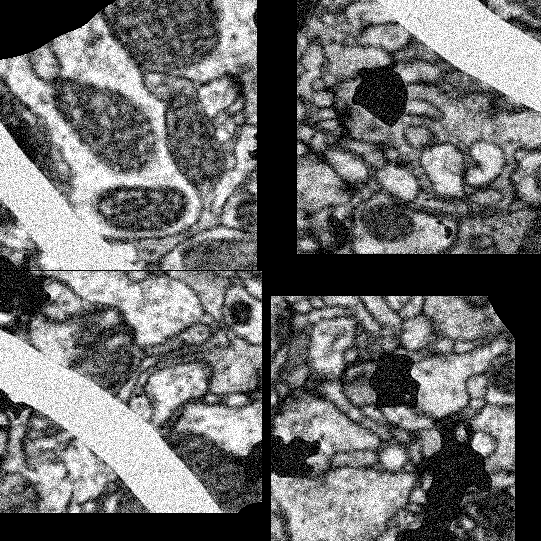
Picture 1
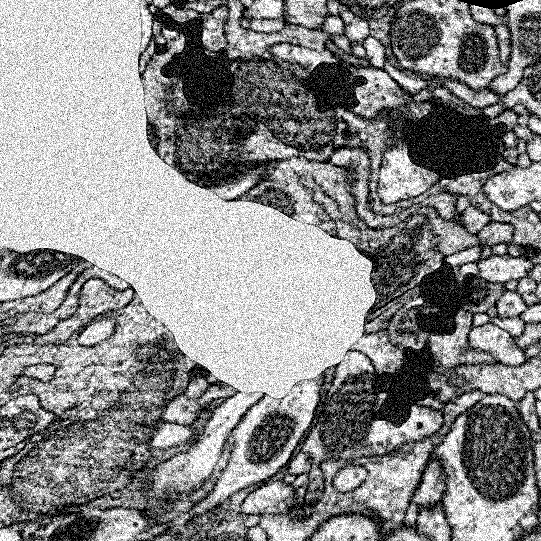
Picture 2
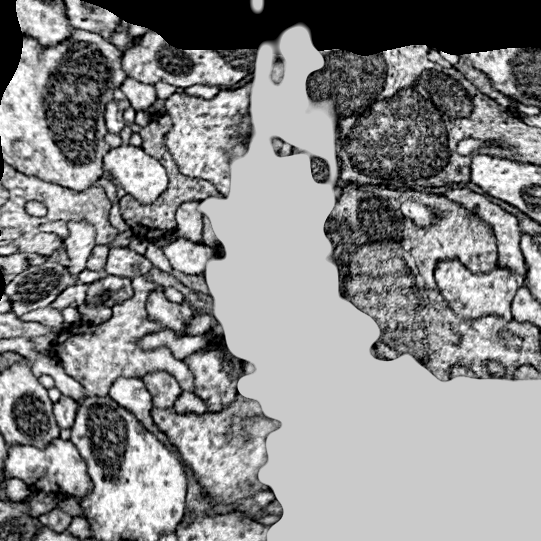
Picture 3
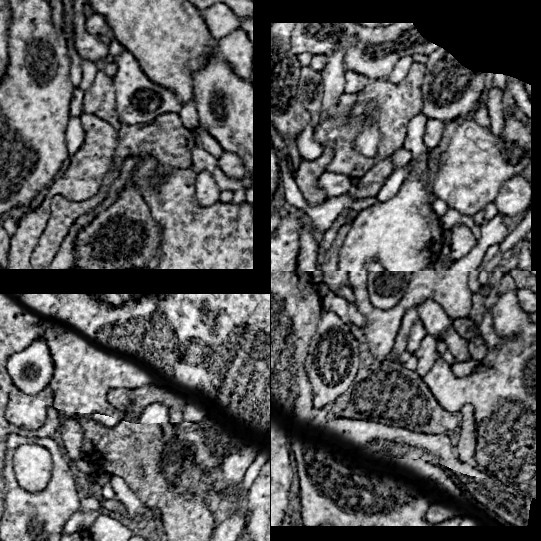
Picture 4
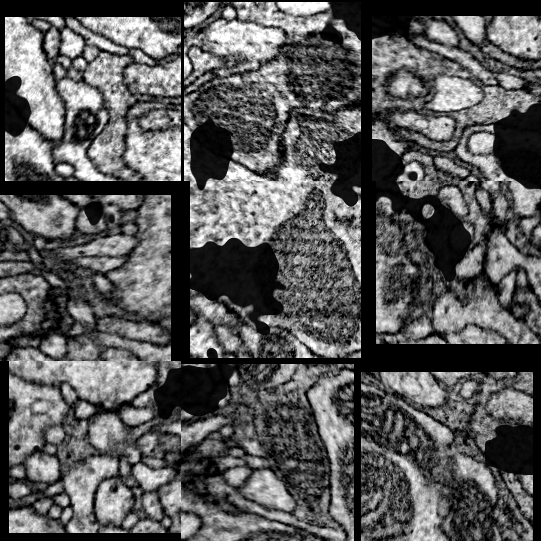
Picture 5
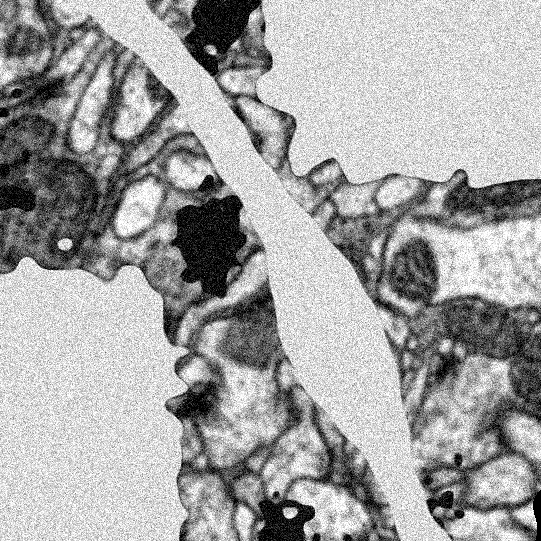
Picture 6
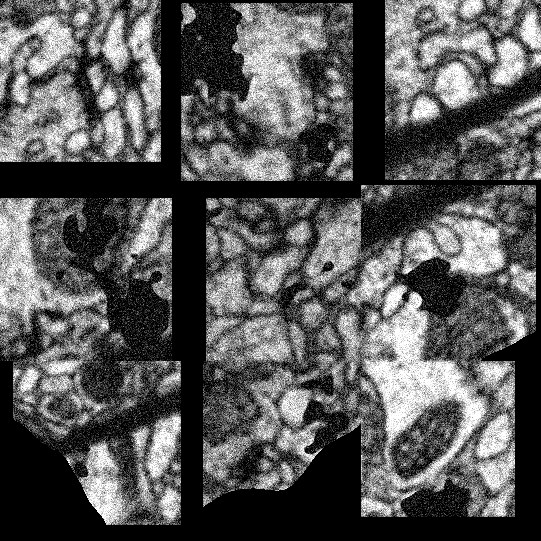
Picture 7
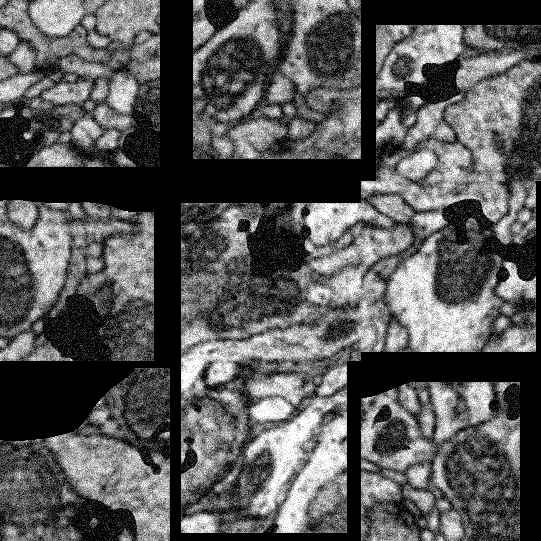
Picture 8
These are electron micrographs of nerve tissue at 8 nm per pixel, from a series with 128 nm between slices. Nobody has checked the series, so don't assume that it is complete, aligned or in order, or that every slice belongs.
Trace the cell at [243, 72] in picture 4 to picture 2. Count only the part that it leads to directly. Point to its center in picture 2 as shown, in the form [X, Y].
[500, 269]

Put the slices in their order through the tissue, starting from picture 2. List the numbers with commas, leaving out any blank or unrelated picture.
2, 8, 3, 6, 7, 1, 5, 4

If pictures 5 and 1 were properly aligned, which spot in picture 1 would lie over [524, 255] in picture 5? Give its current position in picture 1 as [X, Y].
[315, 115]

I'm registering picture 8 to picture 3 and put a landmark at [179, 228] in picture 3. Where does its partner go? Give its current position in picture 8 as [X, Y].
[11, 64]

